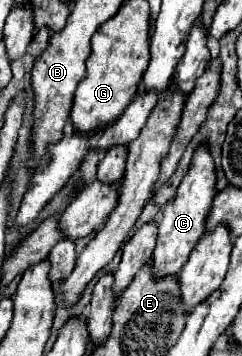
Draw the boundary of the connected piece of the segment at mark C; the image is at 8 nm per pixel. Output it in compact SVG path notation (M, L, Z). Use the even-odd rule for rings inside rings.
M200 145L192 157L192 165L178 187L178 193L170 205L164 207L162 219L158 225L158 243L152 257L154 275L172 275L182 269L196 241L204 235L204 219L208 219L212 201L216 197L216 165L212 161L212 153L208 153L208 145Z

